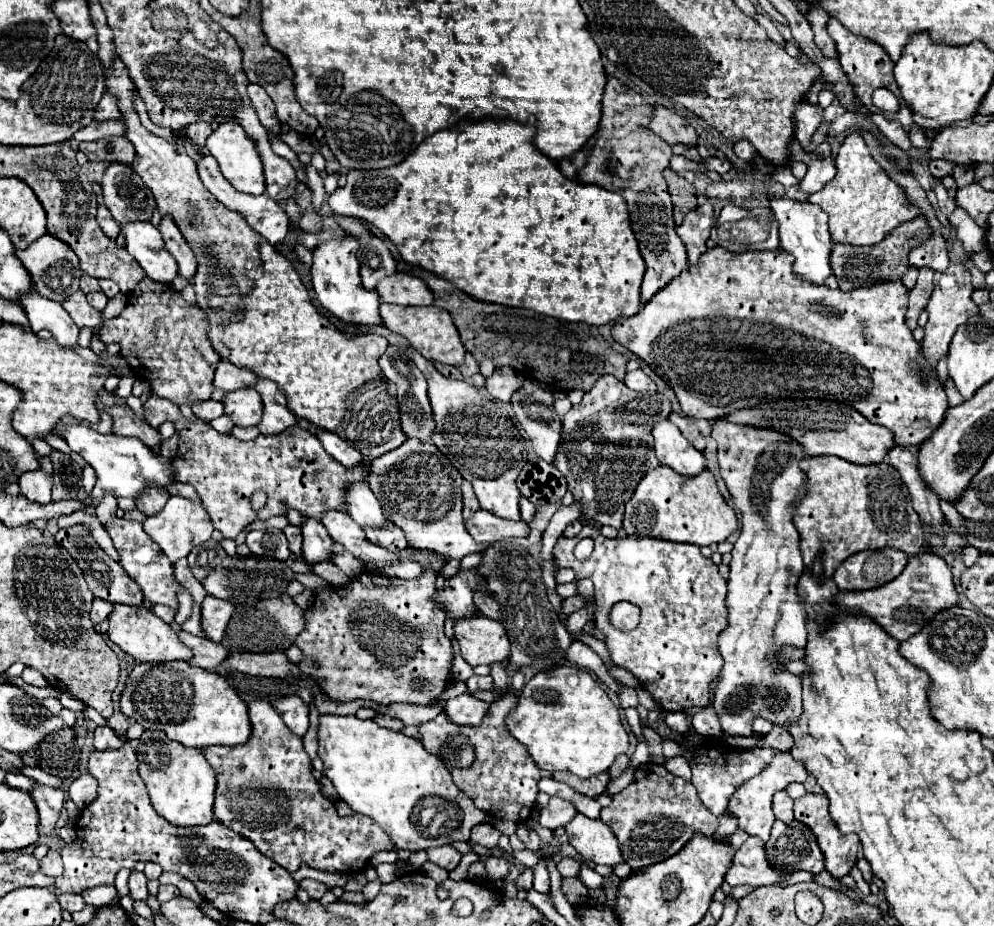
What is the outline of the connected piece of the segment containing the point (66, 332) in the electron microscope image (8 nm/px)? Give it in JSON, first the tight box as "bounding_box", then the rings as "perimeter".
{"bounding_box":[20,291,78,349],"perimeter":[[[30,291],[30,295],[22,295],[20,305],[26,311],[34,333],[38,333],[40,329],[48,329],[60,345],[72,349],[78,345],[78,327],[60,303],[54,303],[50,299],[44,299],[36,291]]]}

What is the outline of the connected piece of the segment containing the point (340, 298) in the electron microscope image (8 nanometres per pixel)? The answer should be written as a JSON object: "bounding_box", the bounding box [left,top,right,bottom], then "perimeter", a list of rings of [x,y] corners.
{"bounding_box":[312,237,384,333],"perimeter":[[[344,237],[340,241],[326,241],[316,247],[314,251],[314,263],[312,263],[312,285],[318,295],[320,305],[334,315],[336,319],[358,327],[360,333],[366,333],[364,329],[370,325],[384,325],[380,313],[378,313],[378,293],[366,291],[362,287],[360,275],[358,275],[358,259],[356,259],[358,239],[356,237]]]}

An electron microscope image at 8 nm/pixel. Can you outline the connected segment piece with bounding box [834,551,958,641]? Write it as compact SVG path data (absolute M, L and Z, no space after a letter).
M924 551L910 557L910 563L904 567L898 579L892 579L890 583L878 589L846 591L846 593L840 591L834 597L834 603L838 603L838 607L850 611L852 615L870 615L890 637L898 641L906 641L908 637L918 633L922 625L938 611L958 605L958 593L946 561L934 553Z

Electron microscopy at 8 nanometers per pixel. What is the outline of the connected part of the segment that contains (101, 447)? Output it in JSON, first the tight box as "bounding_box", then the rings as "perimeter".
{"bounding_box":[54,421,172,503],"perimeter":[[[62,421],[56,425],[54,433],[68,443],[70,451],[76,451],[78,455],[82,455],[82,459],[88,465],[94,467],[94,471],[98,475],[98,483],[90,495],[94,503],[98,503],[104,497],[104,493],[114,493],[116,497],[136,499],[148,487],[166,487],[168,485],[168,479],[170,479],[168,473],[172,473],[170,459],[154,455],[152,449],[148,449],[142,441],[138,441],[134,437],[118,437],[112,433],[102,435],[84,423],[64,425]]]}

